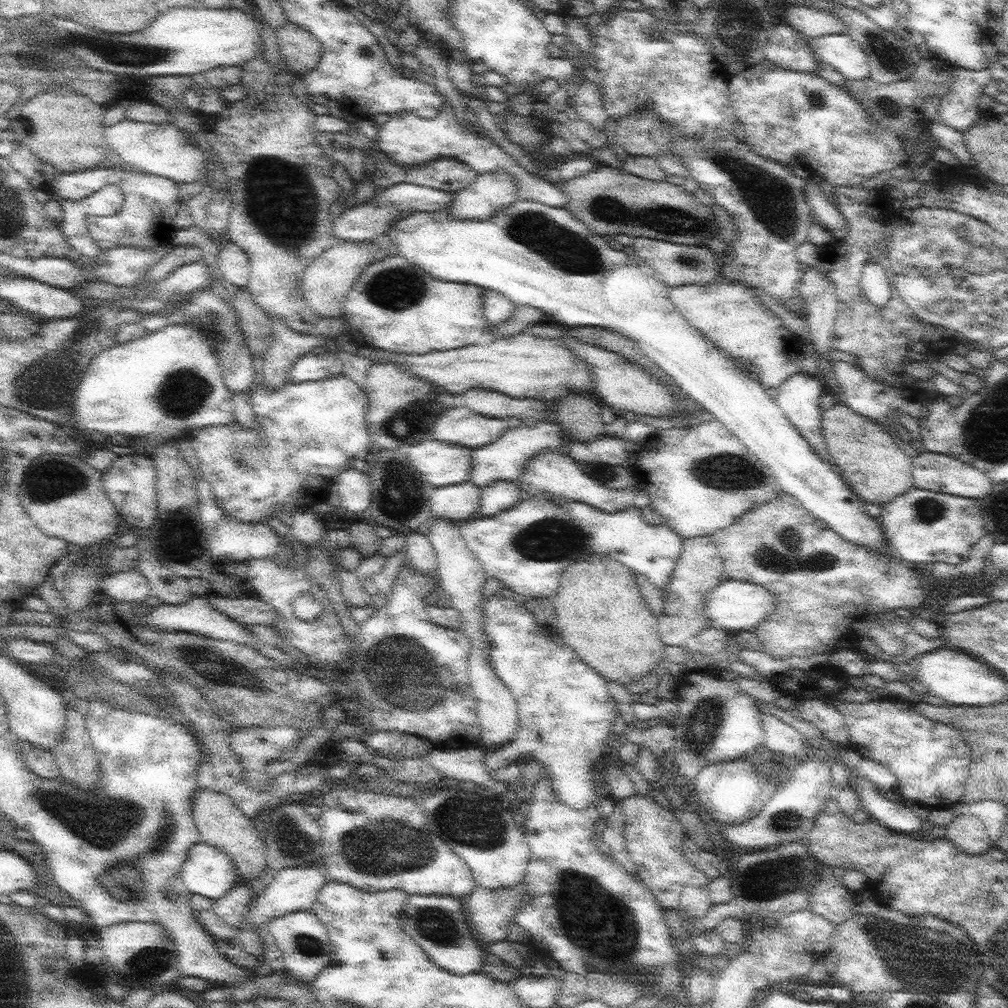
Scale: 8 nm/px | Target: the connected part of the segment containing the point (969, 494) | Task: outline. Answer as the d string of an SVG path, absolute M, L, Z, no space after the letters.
M927 452L927 454L917 454L913 458L913 488L917 490L929 490L929 492L945 492L949 496L961 496L961 498L973 498L973 500L981 500L991 492L991 482L989 482L989 474L983 474L979 468L965 464L953 456L945 456L945 454L935 454L935 452Z

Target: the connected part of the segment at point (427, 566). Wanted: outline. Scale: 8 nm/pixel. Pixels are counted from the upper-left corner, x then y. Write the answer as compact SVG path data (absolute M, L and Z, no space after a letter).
M415 530L415 532L409 532L405 538L407 538L407 542L405 542L403 552L409 556L411 566L415 570L423 572L425 576L433 578L435 570L437 570L437 554L431 546L429 536Z

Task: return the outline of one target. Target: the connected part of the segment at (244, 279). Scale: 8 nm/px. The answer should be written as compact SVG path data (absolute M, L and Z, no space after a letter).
M229 242L227 246L219 248L219 256L213 260L213 266L217 266L221 276L233 286L241 288L249 284L249 256L235 242Z

